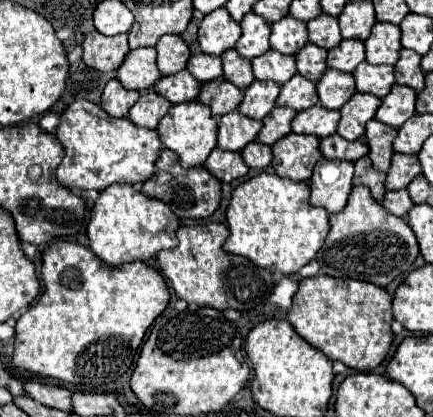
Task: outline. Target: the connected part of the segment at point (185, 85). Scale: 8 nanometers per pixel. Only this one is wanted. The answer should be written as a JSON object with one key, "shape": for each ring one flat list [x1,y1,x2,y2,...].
{"shape":[[179,71,177,75,161,77,155,83,155,91,175,105,175,103,183,103,183,101,195,101,201,91,201,83,197,79,193,79,193,75,189,71]]}

